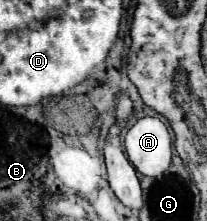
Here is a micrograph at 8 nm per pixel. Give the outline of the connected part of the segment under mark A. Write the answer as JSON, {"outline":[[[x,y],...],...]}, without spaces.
{"outline":[[[154,116],[136,120],[126,132],[124,152],[138,174],[162,176],[172,160],[172,140],[166,124]]]}

